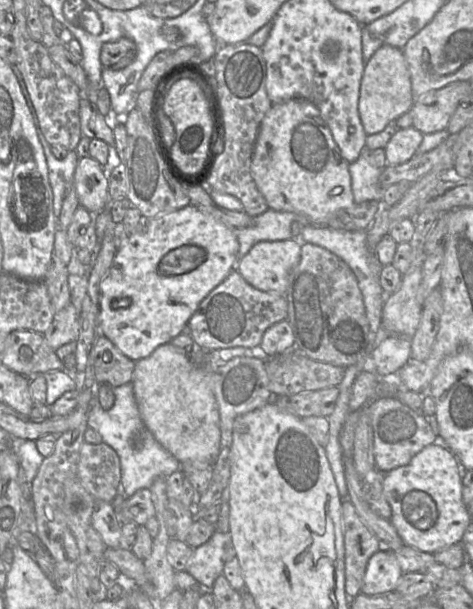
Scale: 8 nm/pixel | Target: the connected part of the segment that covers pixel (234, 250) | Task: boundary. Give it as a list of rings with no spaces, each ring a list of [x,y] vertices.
[[[191,204],[153,218],[143,218],[129,235],[125,246],[117,250],[107,275],[100,283],[99,334],[134,362],[148,357],[157,347],[170,343],[187,329],[200,302],[236,268],[238,250],[234,228]]]

